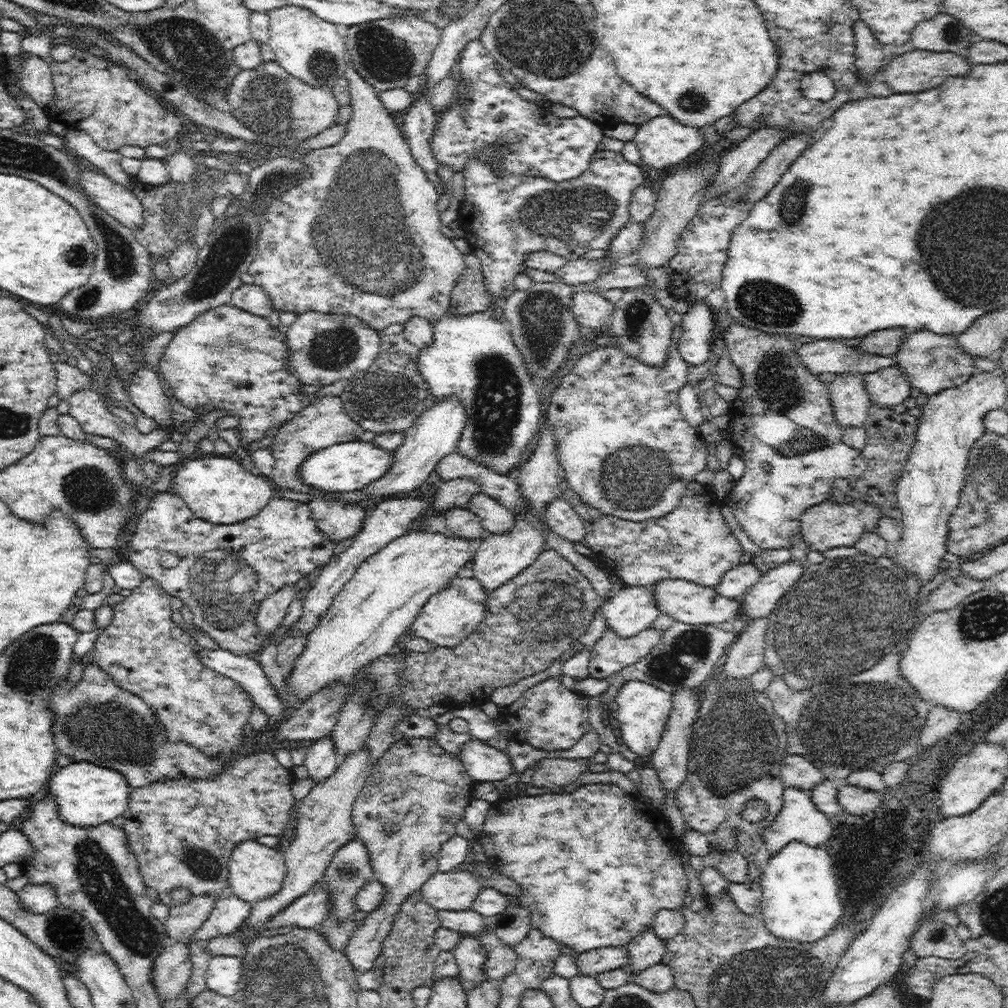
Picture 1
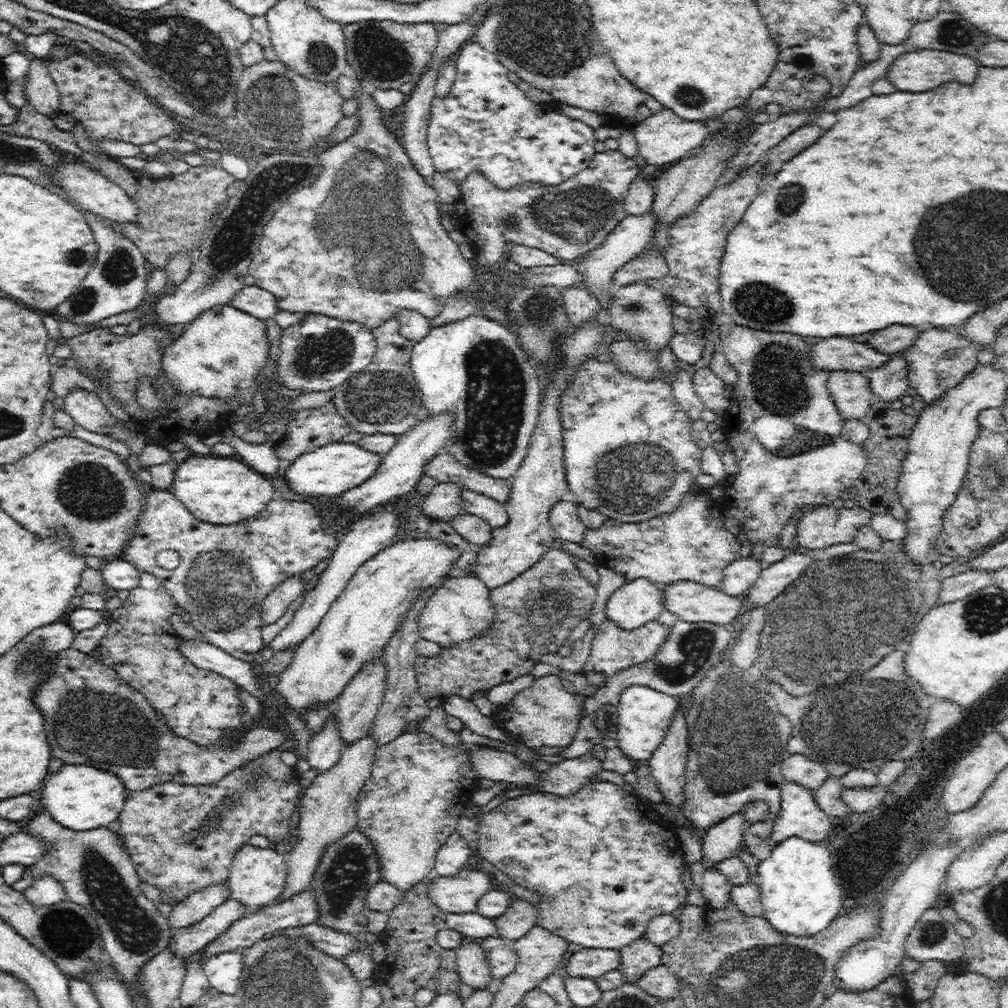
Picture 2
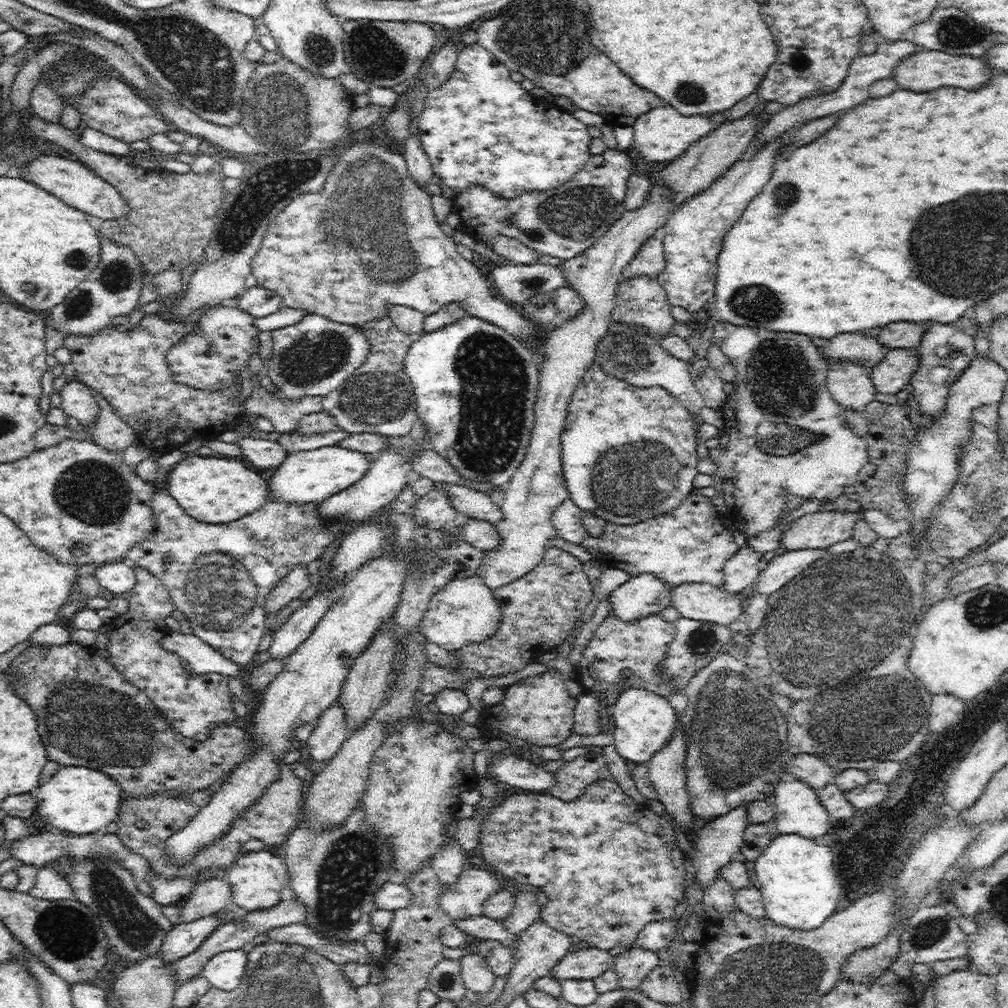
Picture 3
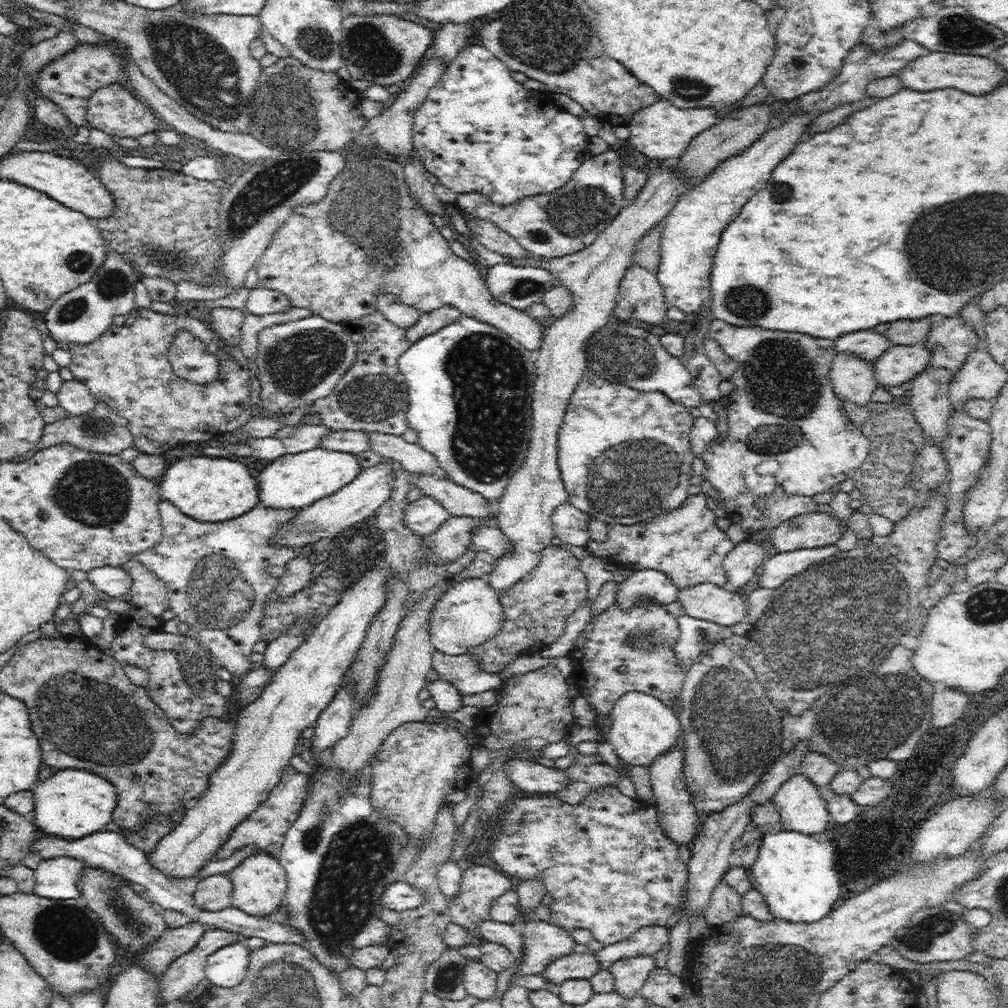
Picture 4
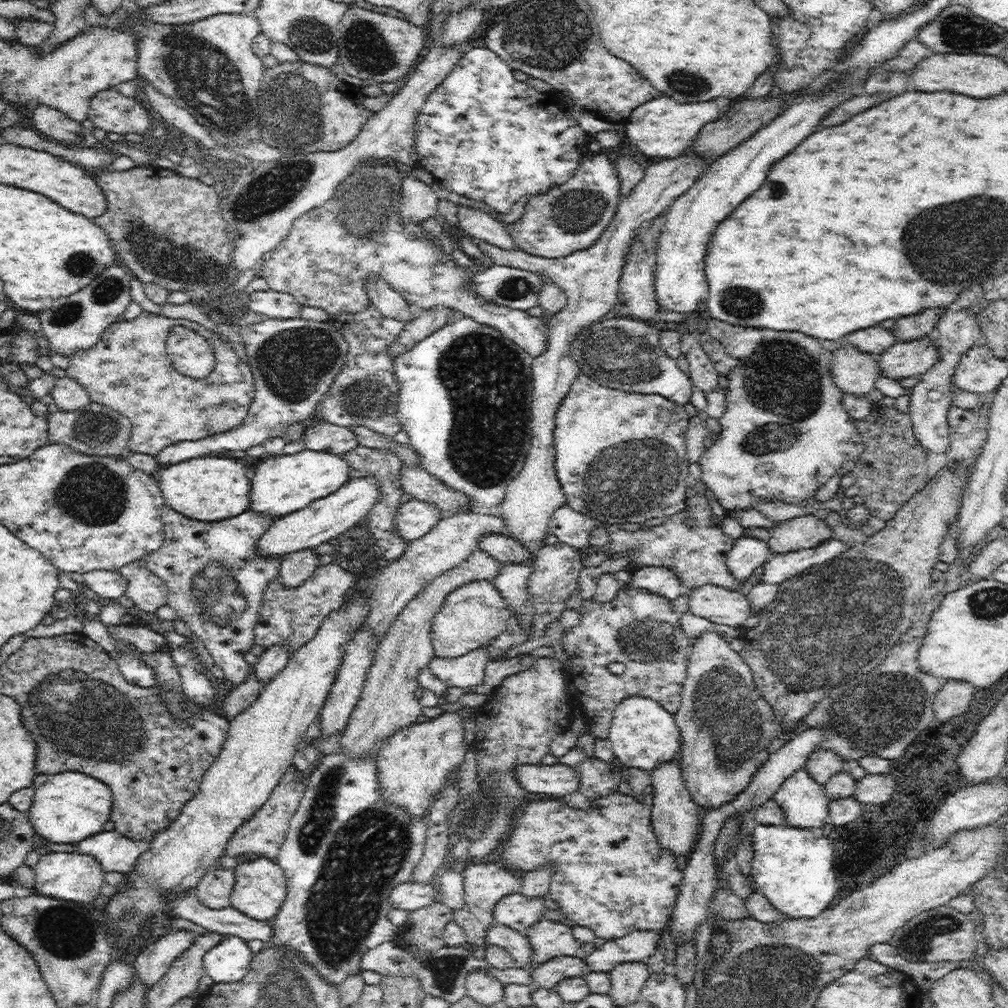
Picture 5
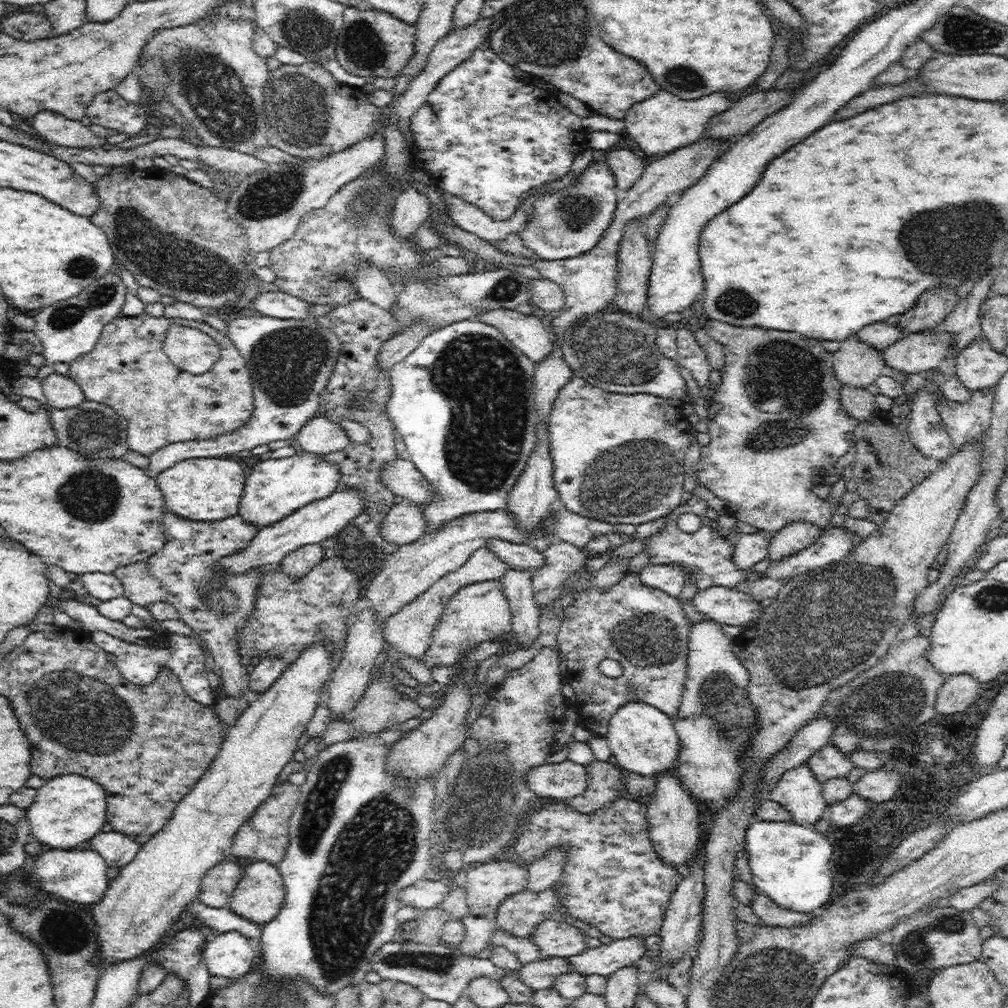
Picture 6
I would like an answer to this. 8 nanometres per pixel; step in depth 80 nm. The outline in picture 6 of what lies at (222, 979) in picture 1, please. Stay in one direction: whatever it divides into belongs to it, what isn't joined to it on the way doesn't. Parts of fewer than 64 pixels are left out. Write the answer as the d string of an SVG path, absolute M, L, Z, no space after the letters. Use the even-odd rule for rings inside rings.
M236 931L214 934L205 944L202 956L211 975L243 977L257 959L250 940Z

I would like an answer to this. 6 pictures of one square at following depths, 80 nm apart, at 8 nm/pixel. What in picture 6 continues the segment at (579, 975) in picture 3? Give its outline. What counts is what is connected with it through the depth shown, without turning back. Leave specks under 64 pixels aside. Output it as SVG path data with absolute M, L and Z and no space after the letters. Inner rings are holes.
M552 956L521 966L518 978L528 987L539 991L552 987L558 976L572 971L568 960Z

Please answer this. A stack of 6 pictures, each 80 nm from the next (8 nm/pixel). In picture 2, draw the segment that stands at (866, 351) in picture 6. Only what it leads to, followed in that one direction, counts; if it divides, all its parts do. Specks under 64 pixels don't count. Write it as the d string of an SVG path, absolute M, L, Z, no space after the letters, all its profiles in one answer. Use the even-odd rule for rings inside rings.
M854 370L829 371L827 389L840 411L840 415L848 418L860 418L869 412L876 397L869 385L869 377L865 372Z

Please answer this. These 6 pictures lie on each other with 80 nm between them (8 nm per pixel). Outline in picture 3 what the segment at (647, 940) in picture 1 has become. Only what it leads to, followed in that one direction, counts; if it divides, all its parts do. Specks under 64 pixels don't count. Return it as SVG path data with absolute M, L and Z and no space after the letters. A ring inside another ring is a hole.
M632 948L615 956L613 969L618 973L618 983L625 989L638 989L653 968L660 965L657 952Z

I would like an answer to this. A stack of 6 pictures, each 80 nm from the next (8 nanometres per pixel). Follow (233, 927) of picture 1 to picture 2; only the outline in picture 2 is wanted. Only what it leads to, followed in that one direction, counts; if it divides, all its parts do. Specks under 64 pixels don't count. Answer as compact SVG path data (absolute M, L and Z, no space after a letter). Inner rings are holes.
M232 898L220 904L201 922L190 927L180 928L172 933L170 949L181 958L188 959L196 951L206 946L227 932L234 921L245 914L246 906Z

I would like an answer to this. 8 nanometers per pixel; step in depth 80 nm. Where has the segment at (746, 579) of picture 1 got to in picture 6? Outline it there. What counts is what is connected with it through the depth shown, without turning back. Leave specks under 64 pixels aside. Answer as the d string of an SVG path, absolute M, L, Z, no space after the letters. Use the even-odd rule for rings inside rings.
M760 531L756 534L738 533L732 560L740 570L750 570L761 560L768 560L771 532Z

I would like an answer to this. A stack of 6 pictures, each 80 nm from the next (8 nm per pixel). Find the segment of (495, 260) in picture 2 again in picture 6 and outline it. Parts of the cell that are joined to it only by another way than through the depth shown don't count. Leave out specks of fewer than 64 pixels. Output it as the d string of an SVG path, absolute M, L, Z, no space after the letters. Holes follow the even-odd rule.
M592 160L573 185L570 185L570 182L556 185L550 187L544 194L534 197L528 203L530 218L527 225L524 230L515 233L524 246L535 252L540 259L559 261L563 258L572 258L587 253L600 242L614 218L617 201L612 171L608 169L606 162L602 164L602 161Z

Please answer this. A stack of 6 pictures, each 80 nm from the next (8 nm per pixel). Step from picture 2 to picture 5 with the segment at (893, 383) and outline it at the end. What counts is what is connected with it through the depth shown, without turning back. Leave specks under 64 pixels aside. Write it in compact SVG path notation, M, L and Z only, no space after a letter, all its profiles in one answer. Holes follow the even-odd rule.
M933 336L920 340L896 341L879 357L881 374L899 381L901 378L924 374L937 363L937 348Z

